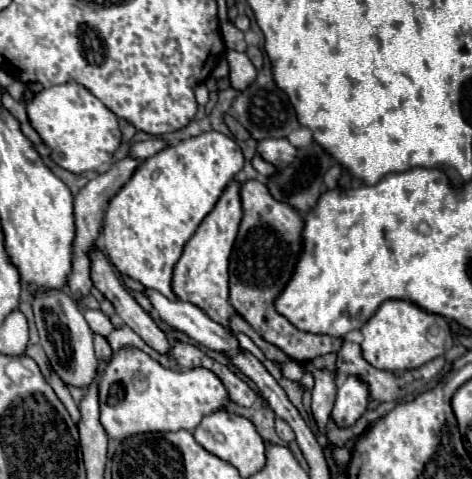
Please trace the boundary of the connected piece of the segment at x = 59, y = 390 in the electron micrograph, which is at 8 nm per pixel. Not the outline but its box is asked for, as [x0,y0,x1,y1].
[49,368,79,422]

